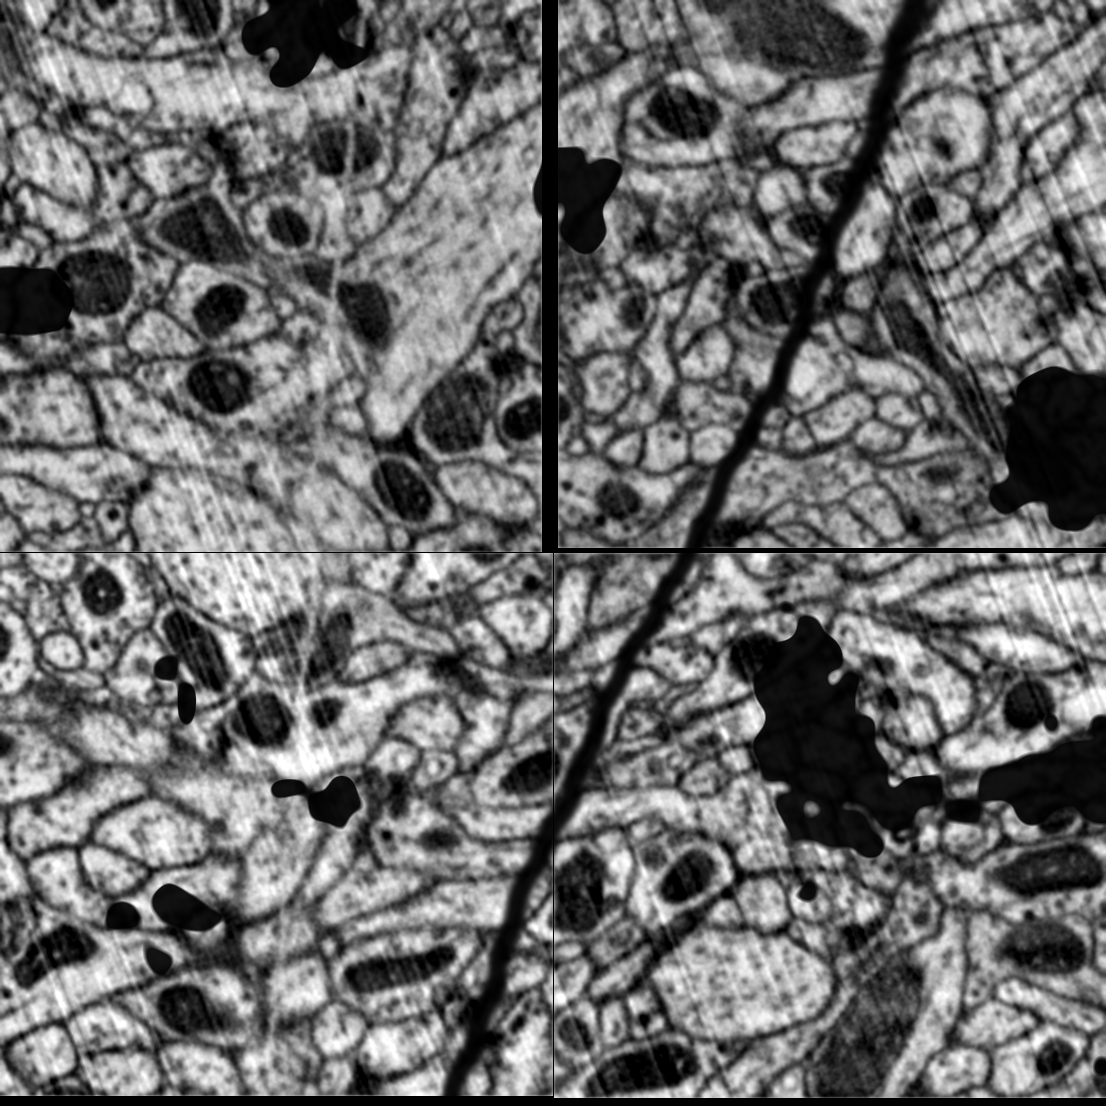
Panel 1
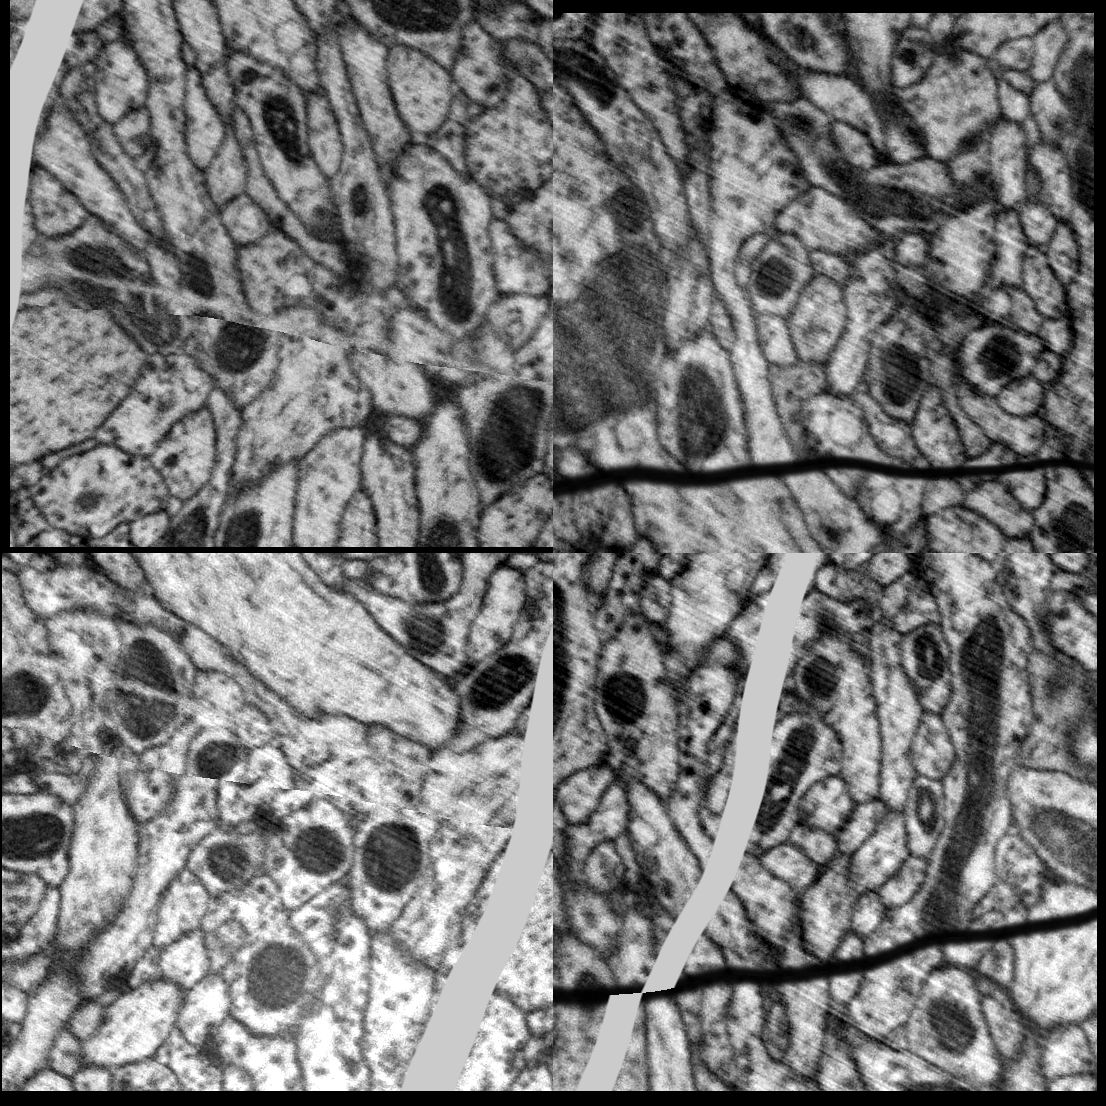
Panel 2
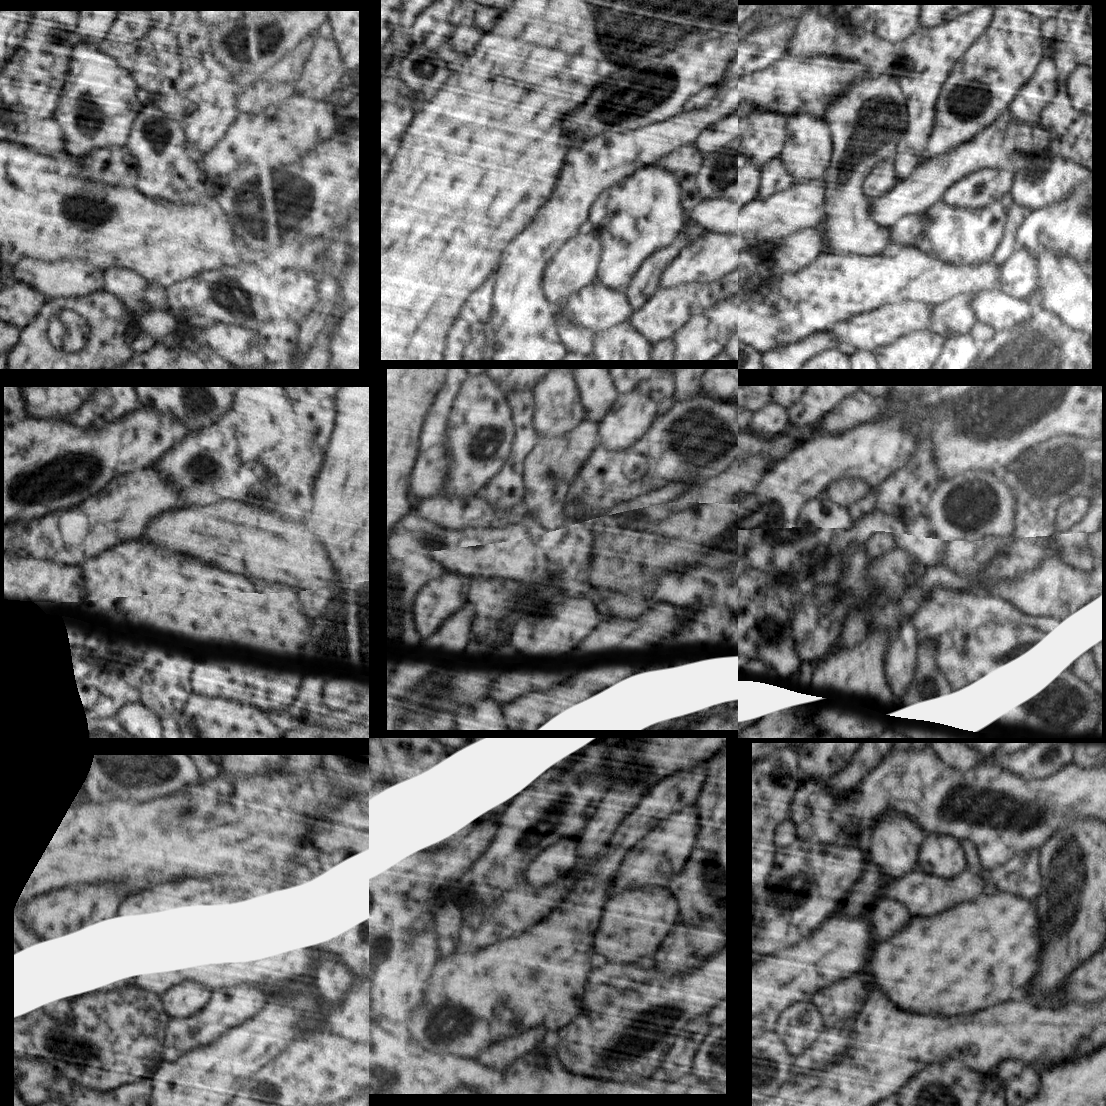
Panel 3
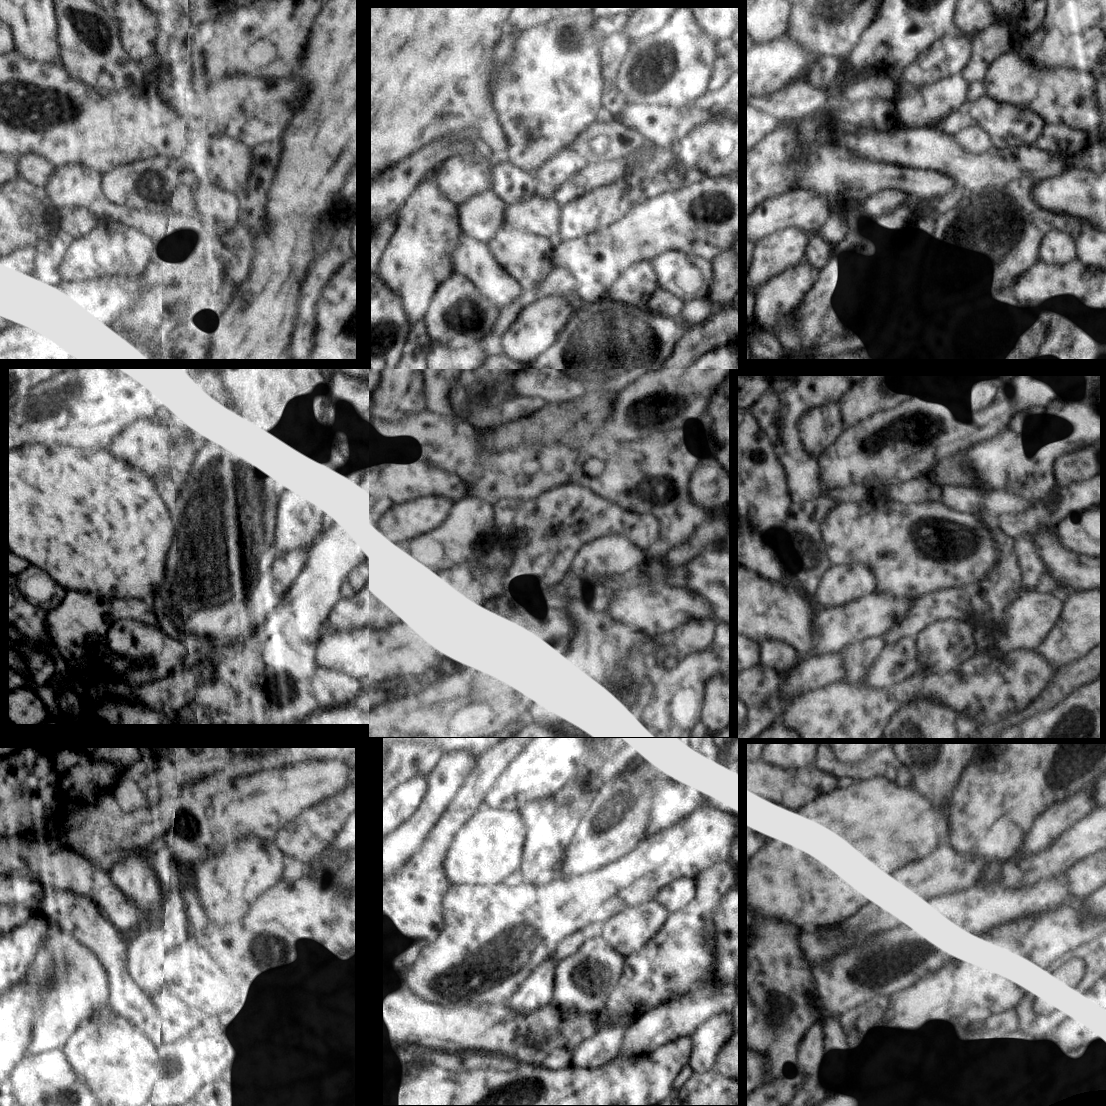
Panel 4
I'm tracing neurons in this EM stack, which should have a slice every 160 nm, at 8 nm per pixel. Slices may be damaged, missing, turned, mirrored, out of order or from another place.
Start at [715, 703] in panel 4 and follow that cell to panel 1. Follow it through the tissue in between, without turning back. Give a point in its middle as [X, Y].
[765, 899]

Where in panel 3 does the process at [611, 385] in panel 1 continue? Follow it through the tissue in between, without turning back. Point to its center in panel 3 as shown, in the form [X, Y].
[559, 410]

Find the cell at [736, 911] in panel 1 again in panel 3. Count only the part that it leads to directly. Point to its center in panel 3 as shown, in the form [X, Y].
[890, 917]

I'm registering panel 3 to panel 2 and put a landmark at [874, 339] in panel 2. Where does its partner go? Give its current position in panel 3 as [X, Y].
[736, 232]

